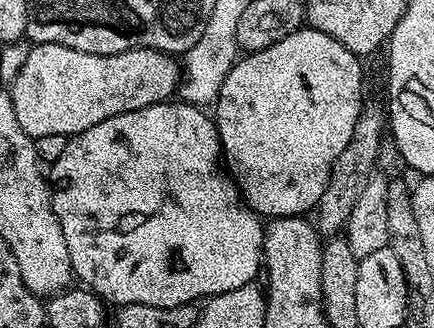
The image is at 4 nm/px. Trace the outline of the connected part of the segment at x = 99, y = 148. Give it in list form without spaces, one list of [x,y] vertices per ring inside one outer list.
[[[166,101],[135,109],[131,113],[123,113],[119,117],[107,117],[107,121],[99,121],[99,125],[91,125],[91,129],[72,136],[59,161],[51,164],[47,178],[53,192],[53,208],[63,229],[63,241],[67,241],[67,253],[71,257],[73,274],[94,295],[110,304],[142,303],[156,307],[178,307],[184,303],[198,301],[197,299],[205,301],[231,289],[250,286],[256,280],[253,278],[256,277],[257,271],[259,275],[262,270],[262,220],[254,214],[241,192],[237,190],[237,184],[227,174],[223,166],[221,139],[217,135],[216,122],[210,116],[208,119],[201,111],[204,110],[200,106],[191,103]]]

